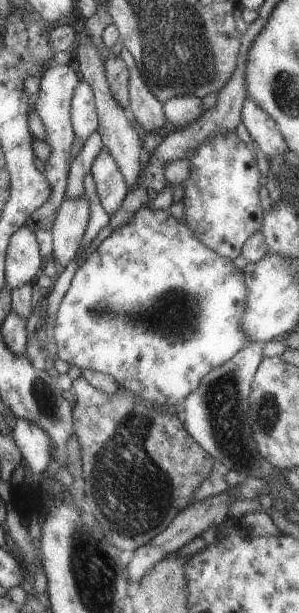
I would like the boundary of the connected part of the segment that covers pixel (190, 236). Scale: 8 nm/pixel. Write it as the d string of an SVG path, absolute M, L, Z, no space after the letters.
M146 205L140 206L128 222L111 231L101 243L79 265L70 281L68 289L61 298L56 319L54 321L52 337L55 343L55 357L66 361L70 367L76 365L79 369L92 369L112 375L118 385L148 403L157 405L174 405L180 399L185 399L202 381L203 375L215 367L222 366L248 343L247 335L240 325L243 318L247 299L246 280L243 272L234 268L231 259L219 256L211 248L206 247L187 226L184 216L176 218L168 208L154 209Z

